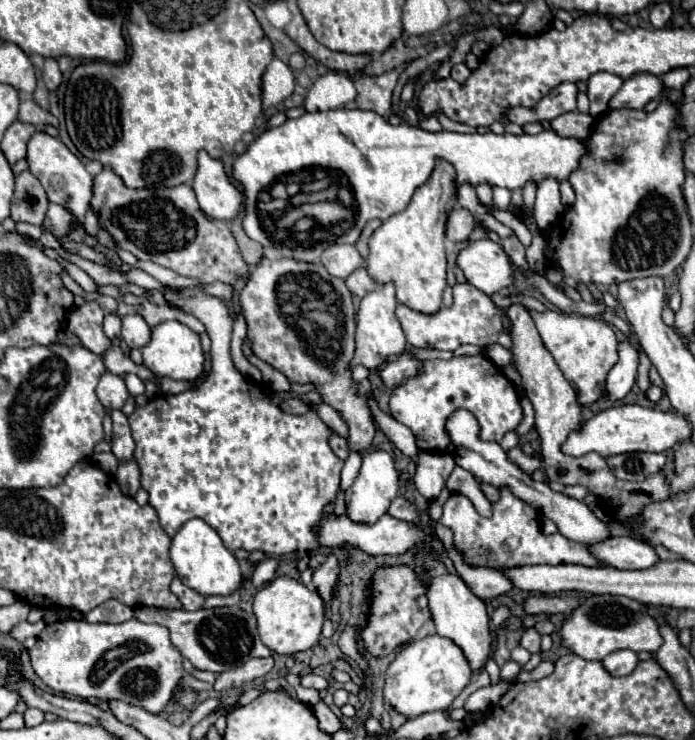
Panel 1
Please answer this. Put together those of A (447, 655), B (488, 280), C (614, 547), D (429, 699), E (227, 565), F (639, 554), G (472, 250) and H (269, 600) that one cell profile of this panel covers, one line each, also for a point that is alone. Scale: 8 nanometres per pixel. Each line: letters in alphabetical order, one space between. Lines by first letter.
A D
B G
C F
E
H

